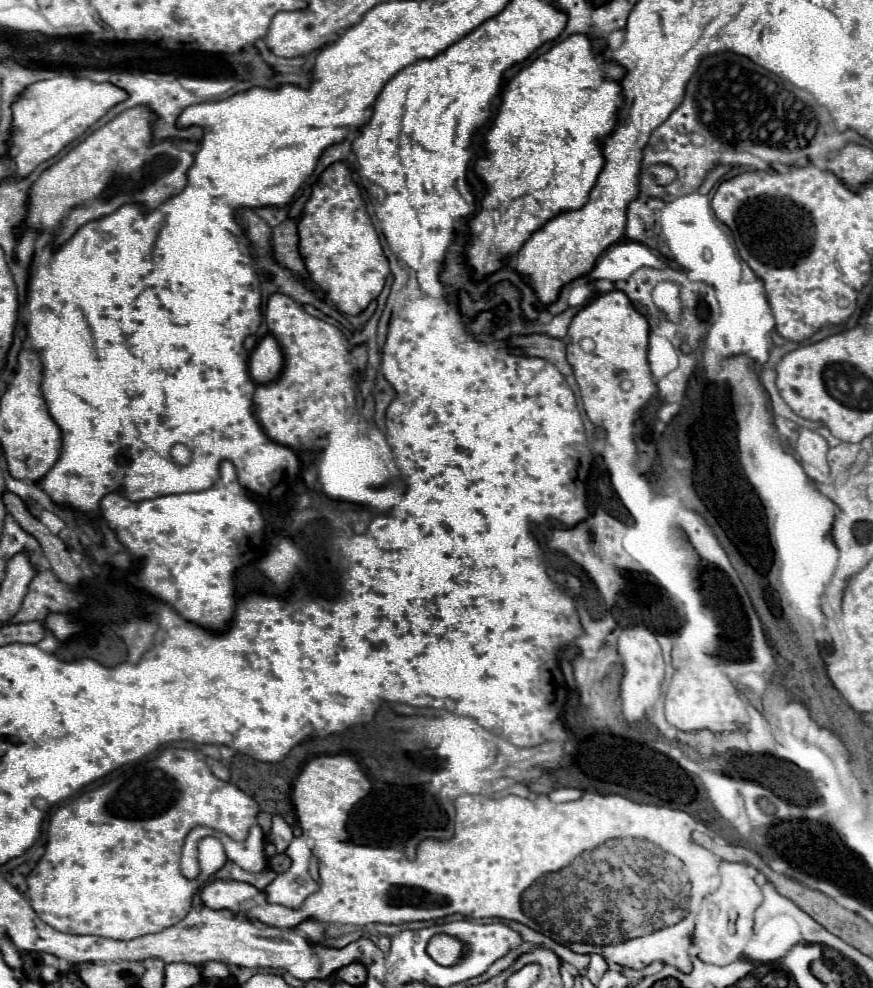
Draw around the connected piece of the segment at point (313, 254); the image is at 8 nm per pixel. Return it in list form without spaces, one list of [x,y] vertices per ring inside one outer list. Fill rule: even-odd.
[[[346,164],[326,168],[318,178],[318,184],[312,186],[312,196],[304,206],[298,232],[300,252],[312,280],[336,304],[338,310],[358,315],[366,309],[370,300],[378,298],[385,278],[390,274],[388,258],[384,256],[378,234],[374,234],[372,220],[366,214],[366,206],[358,186],[350,178]],[[347,300],[362,300],[362,303]]]

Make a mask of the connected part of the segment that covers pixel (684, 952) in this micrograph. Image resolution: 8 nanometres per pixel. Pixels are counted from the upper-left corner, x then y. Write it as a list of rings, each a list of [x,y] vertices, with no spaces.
[[[682,918],[680,922],[672,924],[672,926],[664,926],[648,936],[642,936],[642,938],[634,938],[634,940],[626,940],[622,944],[610,944],[610,946],[604,946],[602,950],[602,956],[608,960],[608,962],[616,962],[624,968],[634,968],[634,970],[640,970],[640,968],[646,968],[648,964],[652,964],[654,960],[662,960],[662,962],[668,962],[672,966],[676,966],[678,970],[682,972],[690,972],[690,956],[688,956],[688,944],[690,944],[690,934],[694,930],[694,920],[692,918]]]

